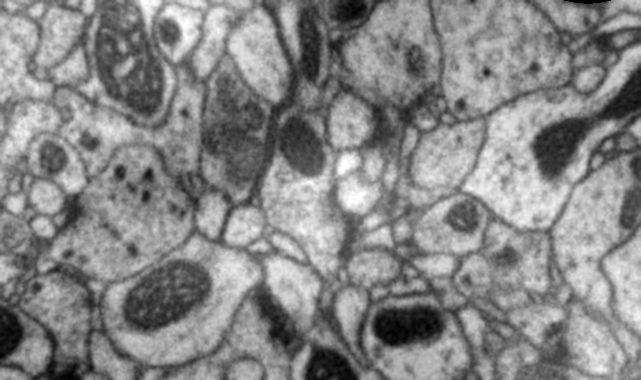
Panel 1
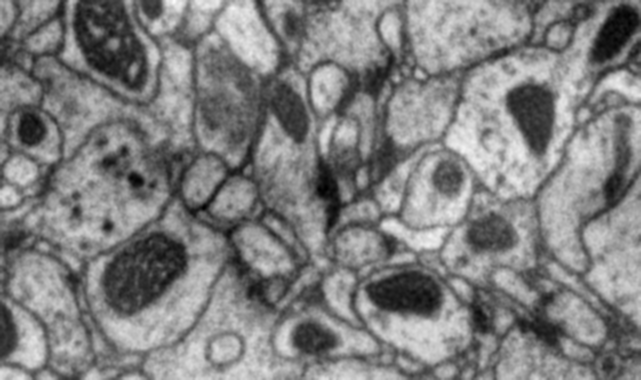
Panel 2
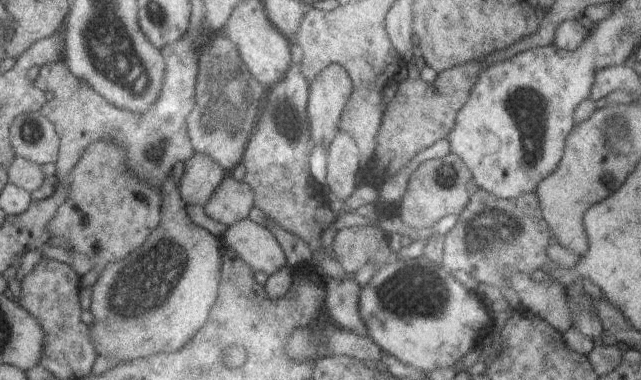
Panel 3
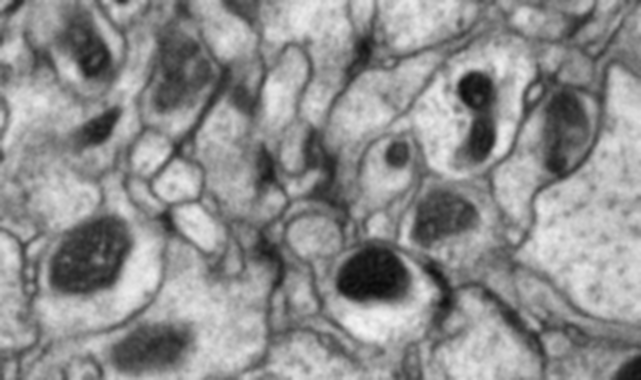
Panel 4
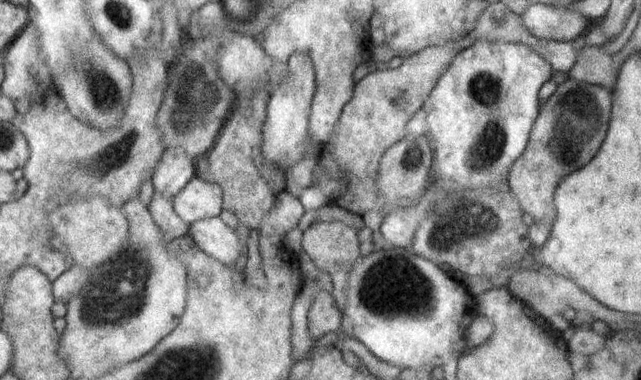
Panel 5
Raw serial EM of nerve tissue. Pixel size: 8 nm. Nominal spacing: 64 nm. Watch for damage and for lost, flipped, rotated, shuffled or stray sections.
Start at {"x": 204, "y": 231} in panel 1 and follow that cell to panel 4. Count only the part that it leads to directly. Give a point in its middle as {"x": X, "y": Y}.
{"x": 152, "y": 151}

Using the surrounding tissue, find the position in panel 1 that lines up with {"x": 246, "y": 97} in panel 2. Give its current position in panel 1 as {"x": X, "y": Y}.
{"x": 257, "y": 132}

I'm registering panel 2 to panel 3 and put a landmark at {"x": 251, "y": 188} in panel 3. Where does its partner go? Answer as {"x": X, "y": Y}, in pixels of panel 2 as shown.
{"x": 258, "y": 186}

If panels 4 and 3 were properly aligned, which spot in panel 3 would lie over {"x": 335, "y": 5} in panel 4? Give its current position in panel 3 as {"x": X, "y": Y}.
{"x": 374, "y": 19}

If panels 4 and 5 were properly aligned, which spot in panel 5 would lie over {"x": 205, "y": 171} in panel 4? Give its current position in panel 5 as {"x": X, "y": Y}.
{"x": 223, "y": 189}

